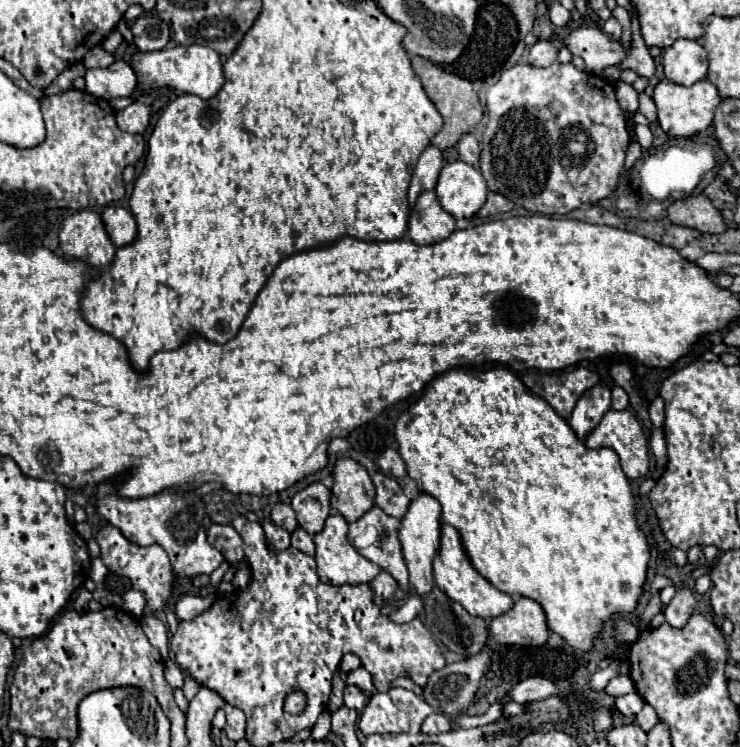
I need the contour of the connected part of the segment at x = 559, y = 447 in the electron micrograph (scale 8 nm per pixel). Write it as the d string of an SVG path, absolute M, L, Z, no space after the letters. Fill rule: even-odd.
M494 368L494 370L450 370L442 376L438 376L422 394L422 398L404 412L396 422L396 440L400 444L398 452L402 460L406 462L408 474L418 482L420 492L432 494L436 500L440 500L442 506L442 522L454 526L462 534L462 542L466 548L466 554L472 562L472 566L498 590L510 594L510 596L526 596L536 600L544 614L548 630L562 636L572 648L590 652L594 646L594 640L600 636L604 624L614 614L626 614L634 612L642 586L646 582L648 572L648 560L650 560L650 546L646 540L646 534L638 526L636 520L636 502L630 488L630 480L620 468L618 454L612 448L598 448L590 450L578 436L572 432L572 428L566 424L564 418L560 418L554 408L540 396L536 396L532 390L528 390L510 370L506 368Z

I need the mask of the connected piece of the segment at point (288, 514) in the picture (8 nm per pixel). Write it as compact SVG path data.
M278 502L274 508L272 508L272 522L288 532L294 532L298 528L298 520L296 520L296 514L294 510L290 508L290 504L284 504L284 502Z

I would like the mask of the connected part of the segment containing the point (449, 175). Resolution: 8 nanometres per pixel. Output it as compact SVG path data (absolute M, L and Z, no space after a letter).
M456 160L442 168L436 196L442 208L454 218L472 218L484 206L486 194L486 180L474 166Z

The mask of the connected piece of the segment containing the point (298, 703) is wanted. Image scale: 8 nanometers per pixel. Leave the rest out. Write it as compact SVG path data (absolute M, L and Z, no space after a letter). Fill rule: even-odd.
M300 690L288 692L288 696L284 700L284 710L290 712L290 714L300 714L300 712L304 712L304 708L306 708L304 692L300 692Z

